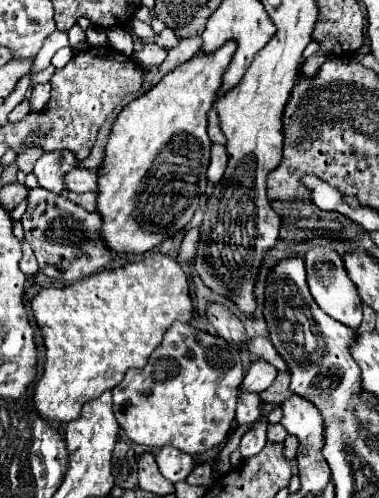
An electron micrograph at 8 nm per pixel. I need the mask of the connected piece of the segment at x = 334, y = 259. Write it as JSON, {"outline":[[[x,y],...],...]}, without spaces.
{"outline":[[[312,245],[304,257],[304,263],[306,263],[306,273],[308,273],[310,293],[312,293],[314,301],[318,303],[318,307],[322,307],[332,319],[336,319],[352,329],[358,329],[358,325],[362,321],[362,299],[360,299],[356,285],[352,283],[352,279],[346,273],[342,257],[334,251],[334,247]]]}

